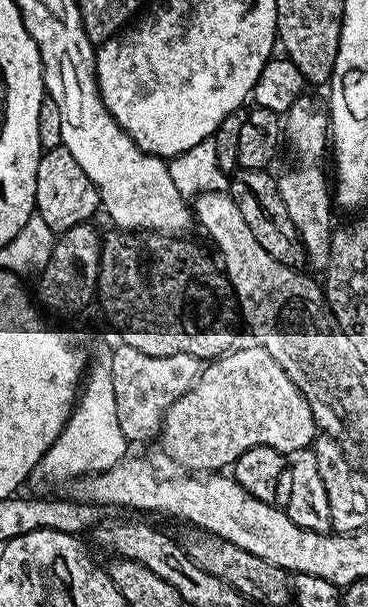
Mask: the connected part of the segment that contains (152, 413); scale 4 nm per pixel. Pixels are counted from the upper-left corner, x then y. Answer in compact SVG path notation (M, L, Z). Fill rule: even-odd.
M119 344L118 350L110 353L110 370L112 371L112 395L116 395L116 420L120 422L120 431L124 431L127 442L150 441L159 436L166 413L189 389L194 388L204 368L203 362L192 355L173 353L167 357L144 355L136 347Z

